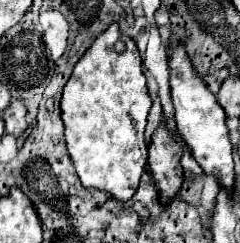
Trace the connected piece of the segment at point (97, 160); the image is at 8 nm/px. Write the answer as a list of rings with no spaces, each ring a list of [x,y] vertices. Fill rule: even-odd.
[[[112,24],[110,30],[102,32],[92,48],[80,58],[62,96],[68,154],[82,186],[102,190],[120,202],[134,196],[140,176],[148,166],[144,128],[150,108],[152,100],[136,42],[122,36],[118,24]],[[120,42],[124,42],[122,52],[118,52],[118,46],[122,46]]]

